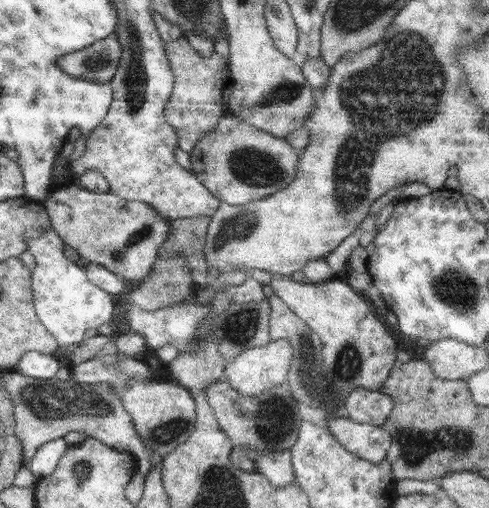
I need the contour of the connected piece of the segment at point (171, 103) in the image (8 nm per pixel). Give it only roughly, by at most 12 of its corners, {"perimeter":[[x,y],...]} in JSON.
{"perimeter":[[185,35],[165,44],[176,76],[164,118],[190,154],[232,93],[229,58]]}

